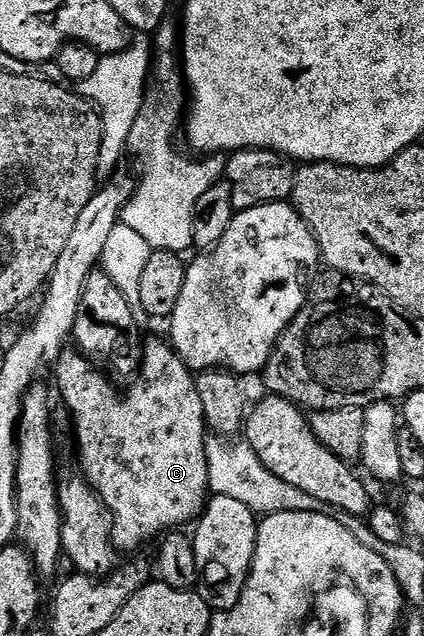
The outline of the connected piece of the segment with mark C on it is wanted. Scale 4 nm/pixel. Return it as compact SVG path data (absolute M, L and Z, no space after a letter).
M164 342L152 343L149 347L147 344L143 348L144 383L134 384L128 395L124 396L116 395L112 388L113 380L79 350L65 350L54 370L60 395L72 414L73 425L76 426L76 447L80 450L79 470L108 506L113 522L113 548L120 553L136 551L152 538L155 540L173 529L183 528L180 527L183 523L191 524L199 520L204 505L210 498L206 457L210 428L202 413L202 397L196 388L193 372L180 360L180 356L171 346Z

